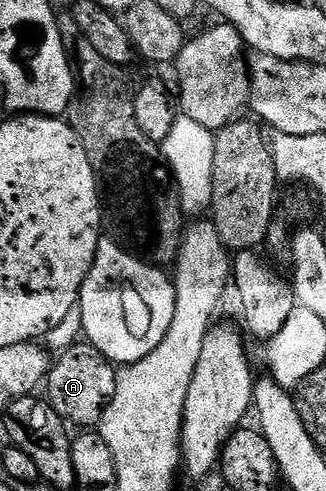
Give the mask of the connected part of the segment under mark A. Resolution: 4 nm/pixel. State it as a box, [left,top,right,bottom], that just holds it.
[47,341,118,429]

